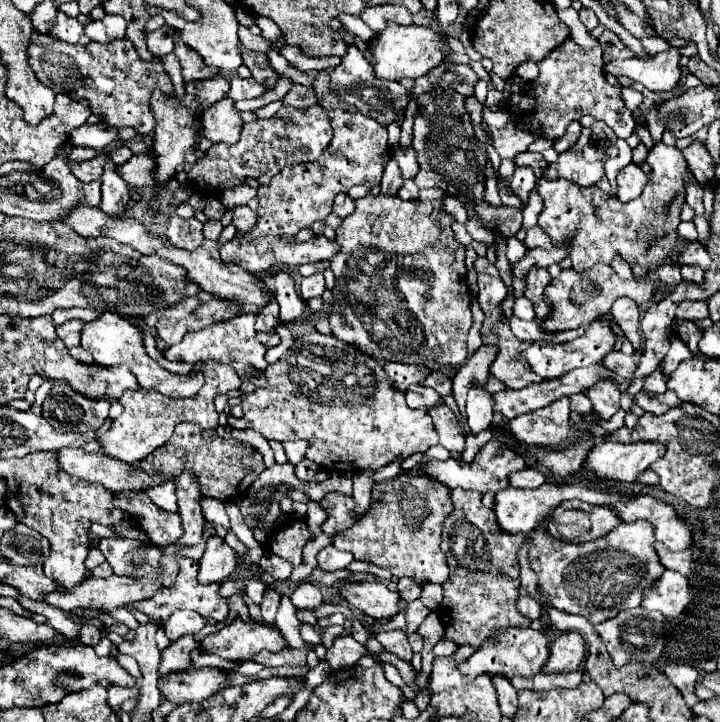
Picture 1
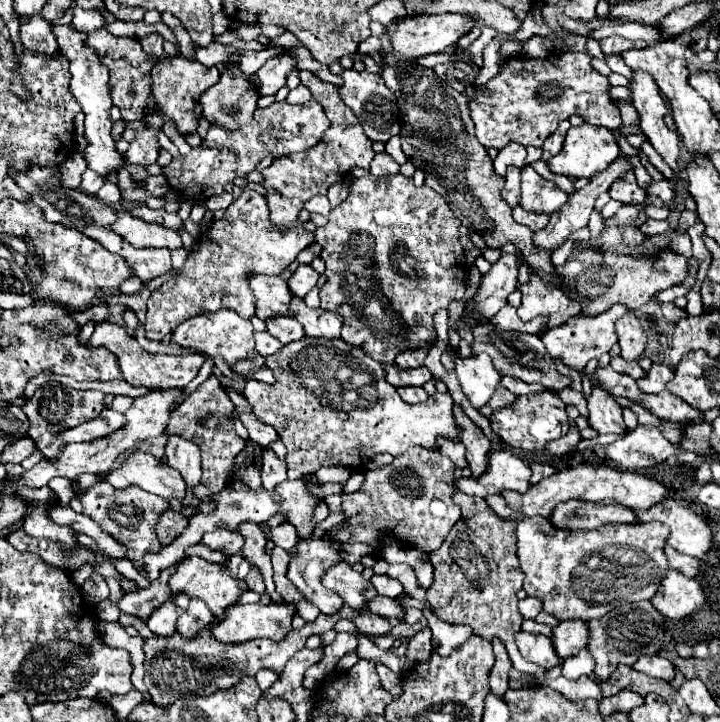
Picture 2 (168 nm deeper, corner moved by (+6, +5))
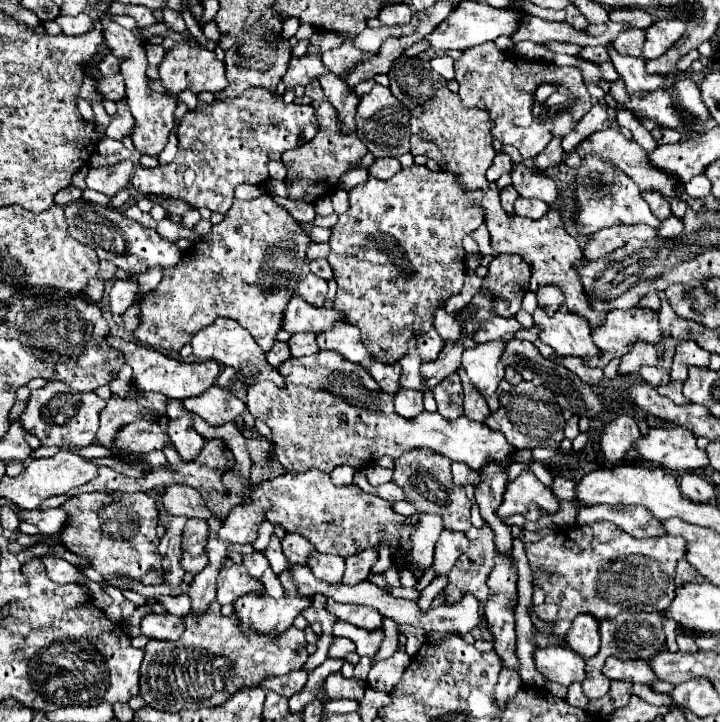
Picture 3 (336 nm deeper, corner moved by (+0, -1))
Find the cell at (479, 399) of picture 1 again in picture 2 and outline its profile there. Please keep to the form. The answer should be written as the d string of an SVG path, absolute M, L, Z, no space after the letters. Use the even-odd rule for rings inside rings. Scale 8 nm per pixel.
M478 353L468 359L456 359L456 375L462 385L462 393L474 405L474 409L480 409L490 401L502 377L496 373L486 353Z

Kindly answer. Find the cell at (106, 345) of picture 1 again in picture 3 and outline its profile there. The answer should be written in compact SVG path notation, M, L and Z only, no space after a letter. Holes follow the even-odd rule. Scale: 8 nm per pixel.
M108 337L108 343L120 351L126 359L126 363L134 369L134 381L136 387L142 391L156 391L166 395L168 399L186 399L186 397L196 397L202 395L206 389L210 389L218 375L220 375L220 365L212 363L212 361L204 361L204 363L184 363L184 361L176 361L172 357L162 355L160 351L152 349L152 347L144 347L144 345L136 345L132 341L124 341L120 337Z

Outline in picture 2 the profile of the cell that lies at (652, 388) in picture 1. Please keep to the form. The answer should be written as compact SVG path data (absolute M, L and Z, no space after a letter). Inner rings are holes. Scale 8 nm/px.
M654 361L648 375L638 379L638 387L644 393L660 393L660 391L664 391L664 385L666 385L666 381L670 381L672 375L674 375L674 371L670 369L670 365Z

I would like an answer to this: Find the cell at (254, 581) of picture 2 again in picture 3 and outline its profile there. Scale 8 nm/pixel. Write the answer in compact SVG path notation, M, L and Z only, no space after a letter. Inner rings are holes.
M254 551L252 555L242 555L242 561L244 561L244 565L248 567L248 573L252 575L252 577L262 577L262 573L270 567L268 565L268 561L266 561L266 557L260 553L260 551Z

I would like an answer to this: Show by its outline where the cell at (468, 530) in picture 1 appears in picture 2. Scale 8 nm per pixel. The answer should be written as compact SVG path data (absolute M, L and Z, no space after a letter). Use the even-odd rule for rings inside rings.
M456 491L454 503L462 509L460 521L450 529L442 547L430 553L434 565L434 583L428 589L428 603L434 615L446 623L464 623L480 637L492 641L498 637L514 663L514 669L530 673L540 687L552 687L552 679L546 677L542 669L522 661L518 647L514 645L514 633L520 631L524 617L518 611L516 591L522 587L524 573L520 571L520 561L516 555L516 523L498 517L482 497L470 497Z

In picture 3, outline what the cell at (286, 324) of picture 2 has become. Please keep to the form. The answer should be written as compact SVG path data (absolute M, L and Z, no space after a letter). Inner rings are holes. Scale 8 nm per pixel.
M312 333L292 335L288 341L288 347L290 347L292 357L304 357L304 355L312 355L312 353L320 351L320 347L316 345L316 335L312 335Z

